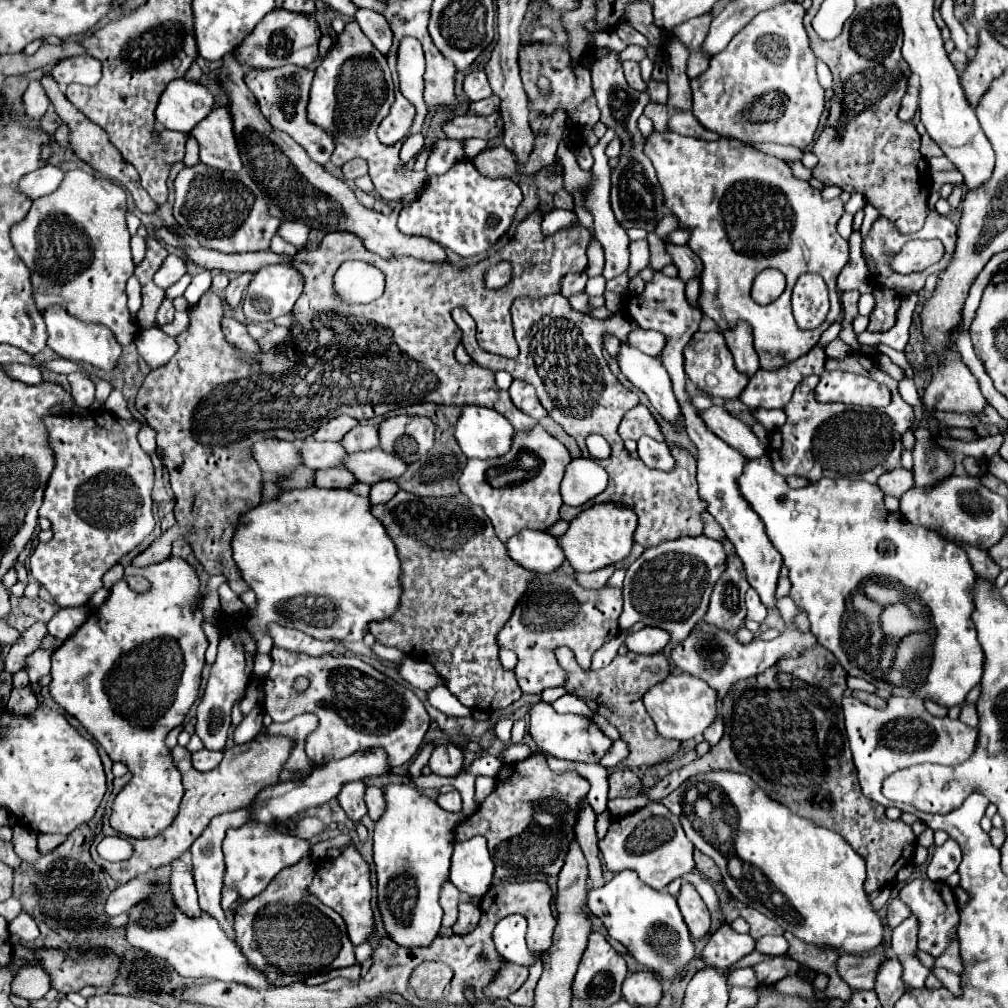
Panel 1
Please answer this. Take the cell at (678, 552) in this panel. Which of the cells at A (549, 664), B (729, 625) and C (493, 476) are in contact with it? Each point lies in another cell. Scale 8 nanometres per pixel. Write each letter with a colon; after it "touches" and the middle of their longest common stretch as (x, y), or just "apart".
A: touches (621, 610)
B: touches (713, 588)
C: apart

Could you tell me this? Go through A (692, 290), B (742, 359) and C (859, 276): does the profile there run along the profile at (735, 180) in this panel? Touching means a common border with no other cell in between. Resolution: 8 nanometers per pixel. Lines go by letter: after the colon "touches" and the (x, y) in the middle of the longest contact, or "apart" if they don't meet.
A: touches (699, 294)
B: touches (752, 336)
C: touches (843, 266)

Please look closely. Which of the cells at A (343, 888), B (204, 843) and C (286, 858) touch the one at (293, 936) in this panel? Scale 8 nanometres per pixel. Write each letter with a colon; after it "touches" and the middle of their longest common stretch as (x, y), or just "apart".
A: touches (329, 907)
B: touches (233, 927)
C: touches (274, 876)

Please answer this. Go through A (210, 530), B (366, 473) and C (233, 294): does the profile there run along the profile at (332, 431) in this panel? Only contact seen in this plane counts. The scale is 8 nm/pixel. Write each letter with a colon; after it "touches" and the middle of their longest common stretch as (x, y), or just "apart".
A: touches (337, 416)
B: apart
C: apart

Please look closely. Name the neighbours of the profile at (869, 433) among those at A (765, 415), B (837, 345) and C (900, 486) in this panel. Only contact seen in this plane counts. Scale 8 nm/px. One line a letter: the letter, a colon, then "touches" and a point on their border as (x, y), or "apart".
A: touches (784, 421)
B: touches (838, 357)
C: touches (886, 472)

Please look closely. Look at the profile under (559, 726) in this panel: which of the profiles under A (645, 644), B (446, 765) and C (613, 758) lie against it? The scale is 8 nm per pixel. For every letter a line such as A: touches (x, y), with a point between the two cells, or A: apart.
A: apart
B: apart
C: touches (606, 751)

